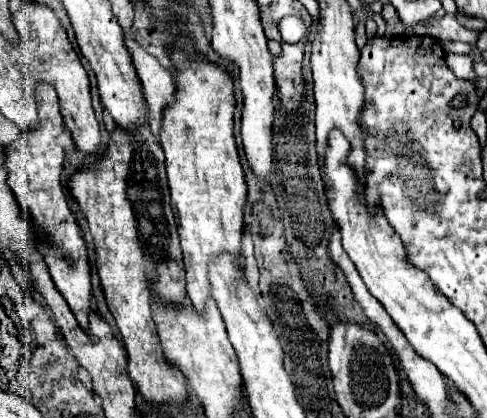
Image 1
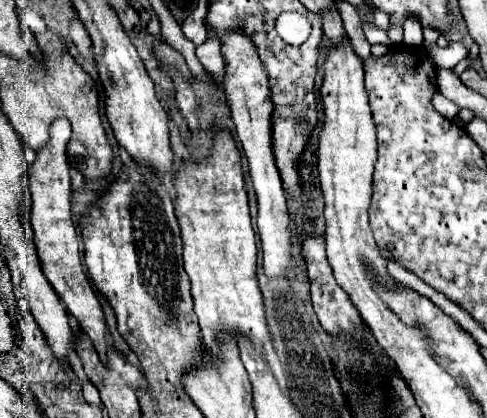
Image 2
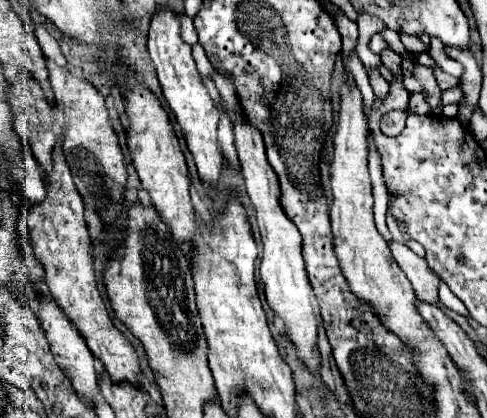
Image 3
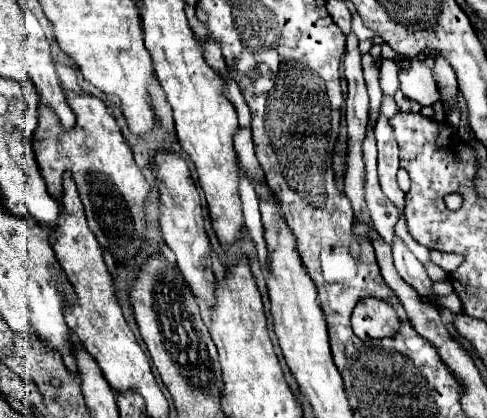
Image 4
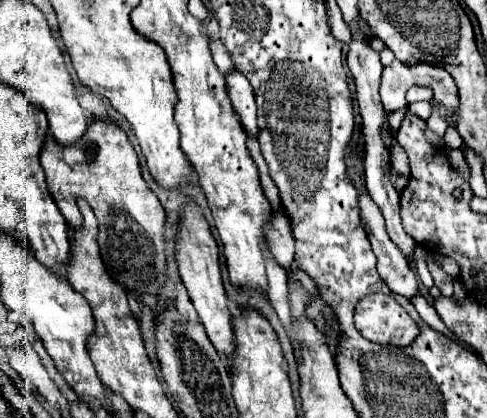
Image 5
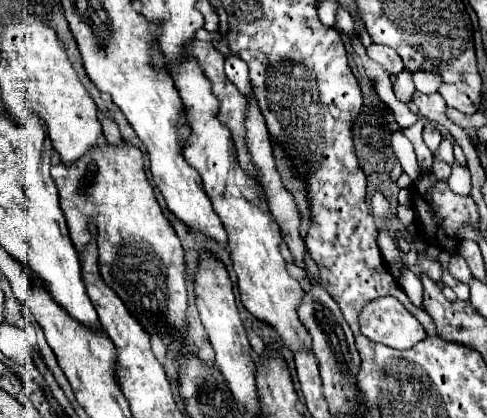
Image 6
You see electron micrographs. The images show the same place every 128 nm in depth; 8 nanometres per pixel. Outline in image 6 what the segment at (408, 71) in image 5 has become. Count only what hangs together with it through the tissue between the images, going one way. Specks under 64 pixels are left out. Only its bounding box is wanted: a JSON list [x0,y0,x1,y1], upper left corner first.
[414,72,440,94]

